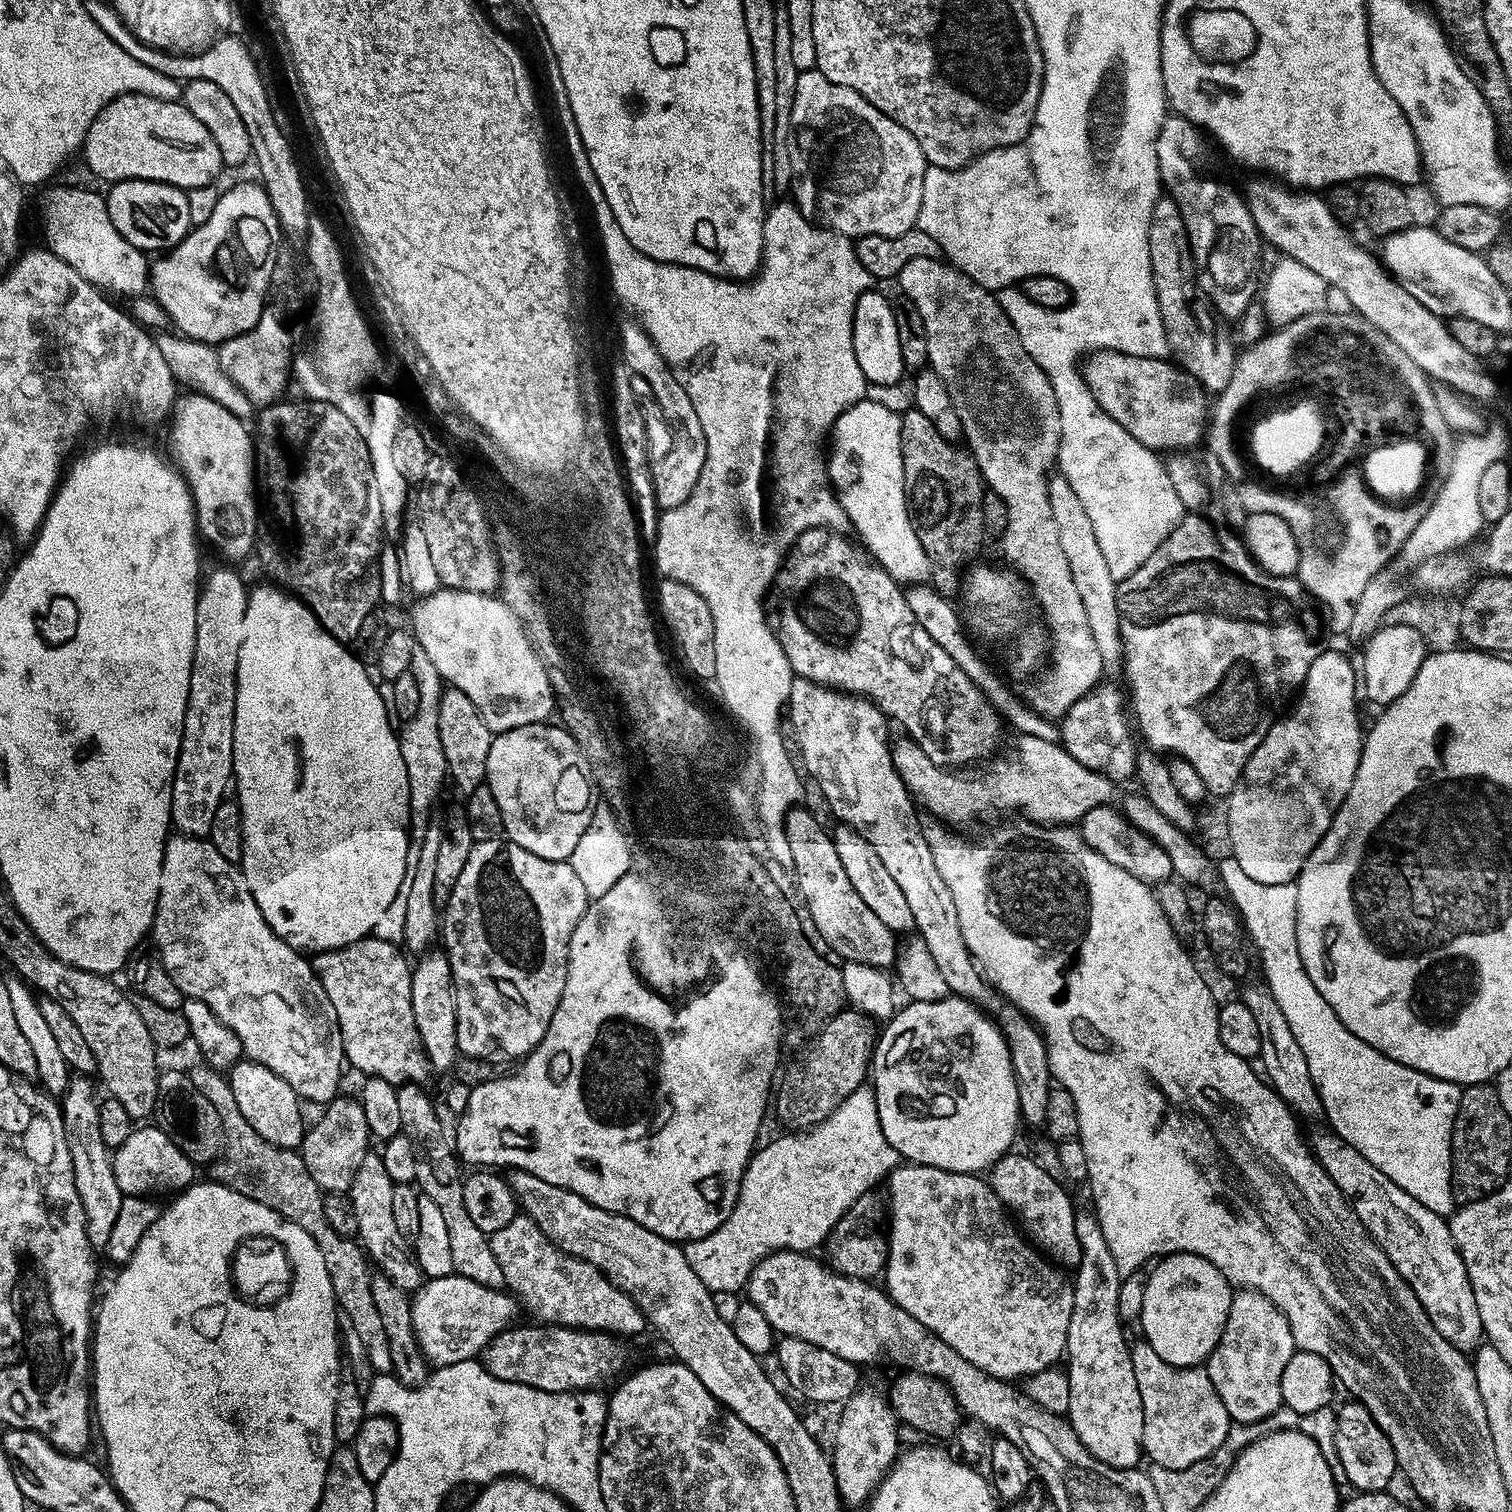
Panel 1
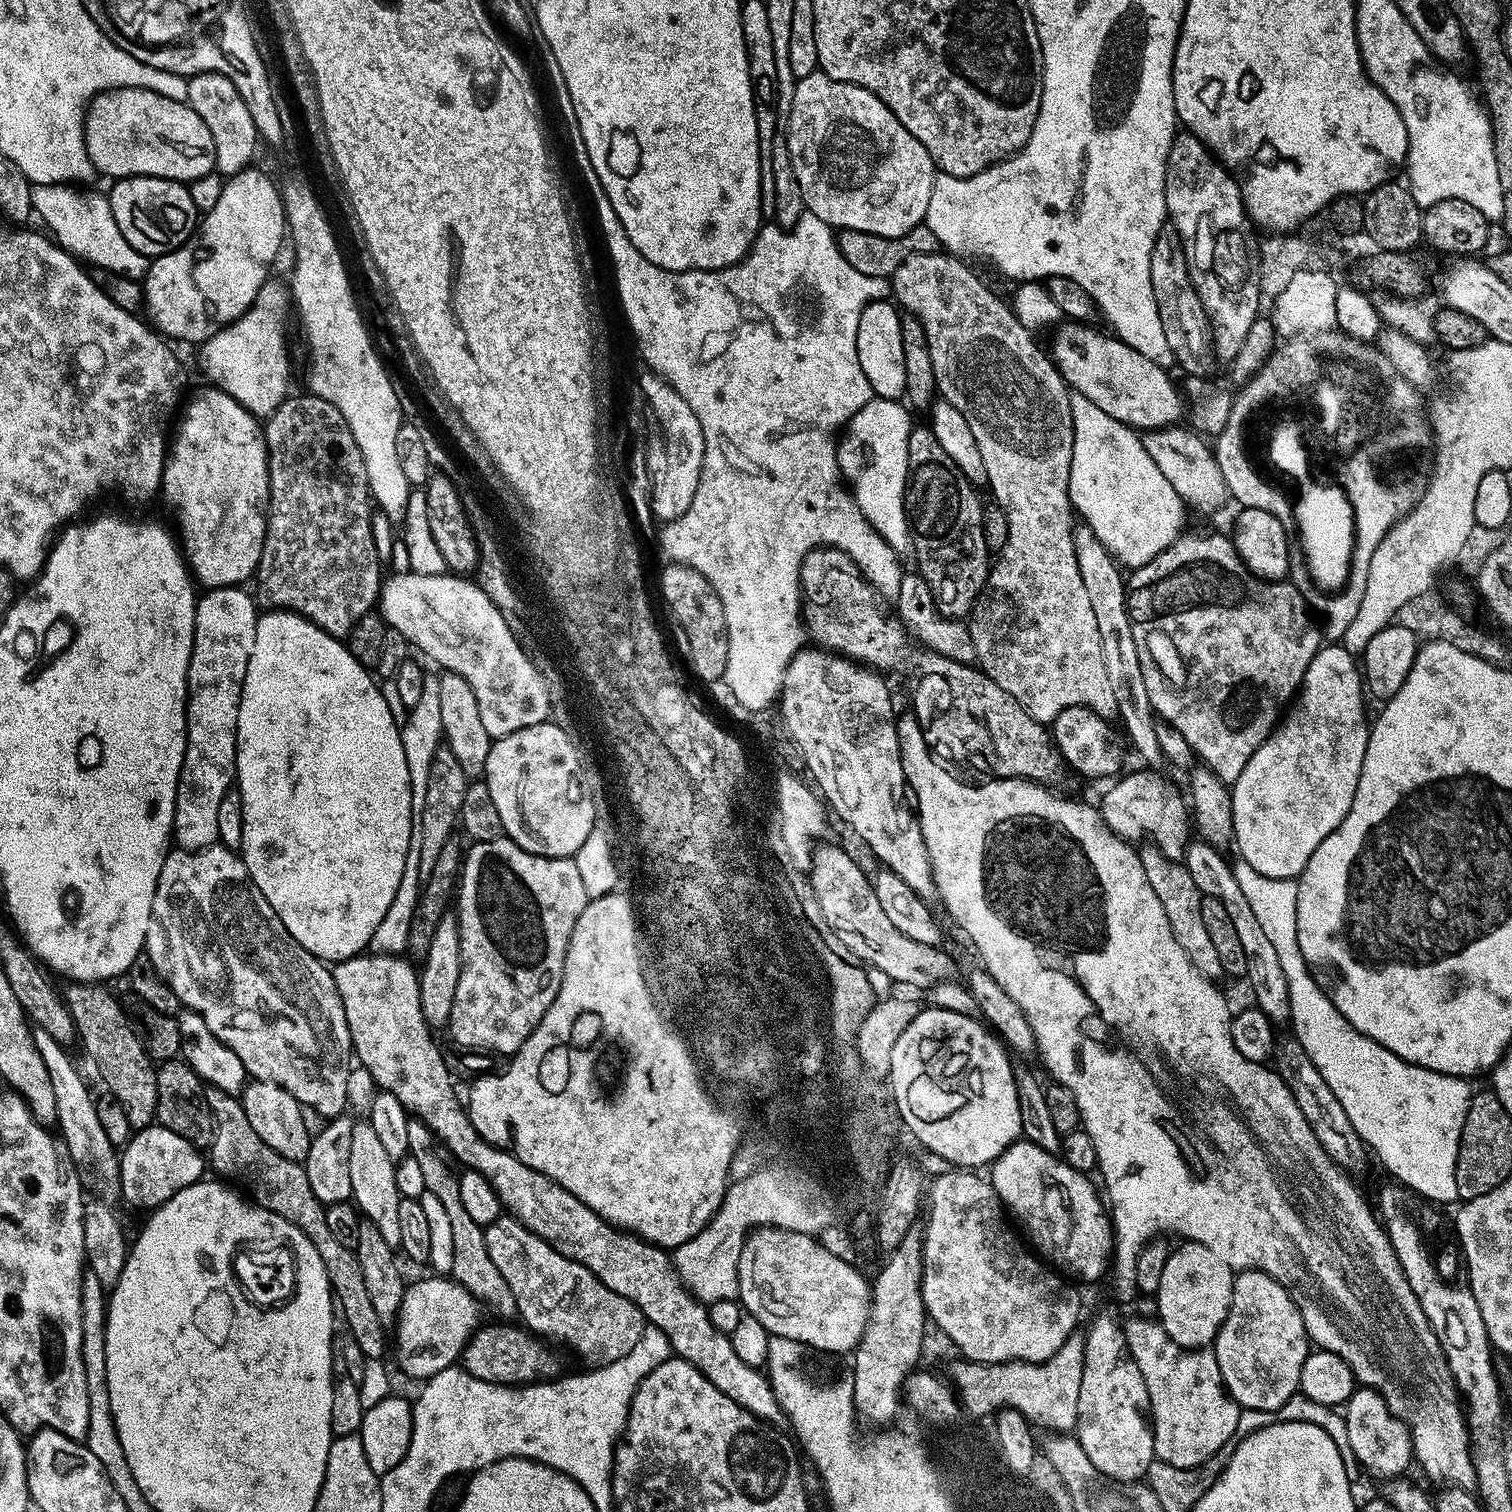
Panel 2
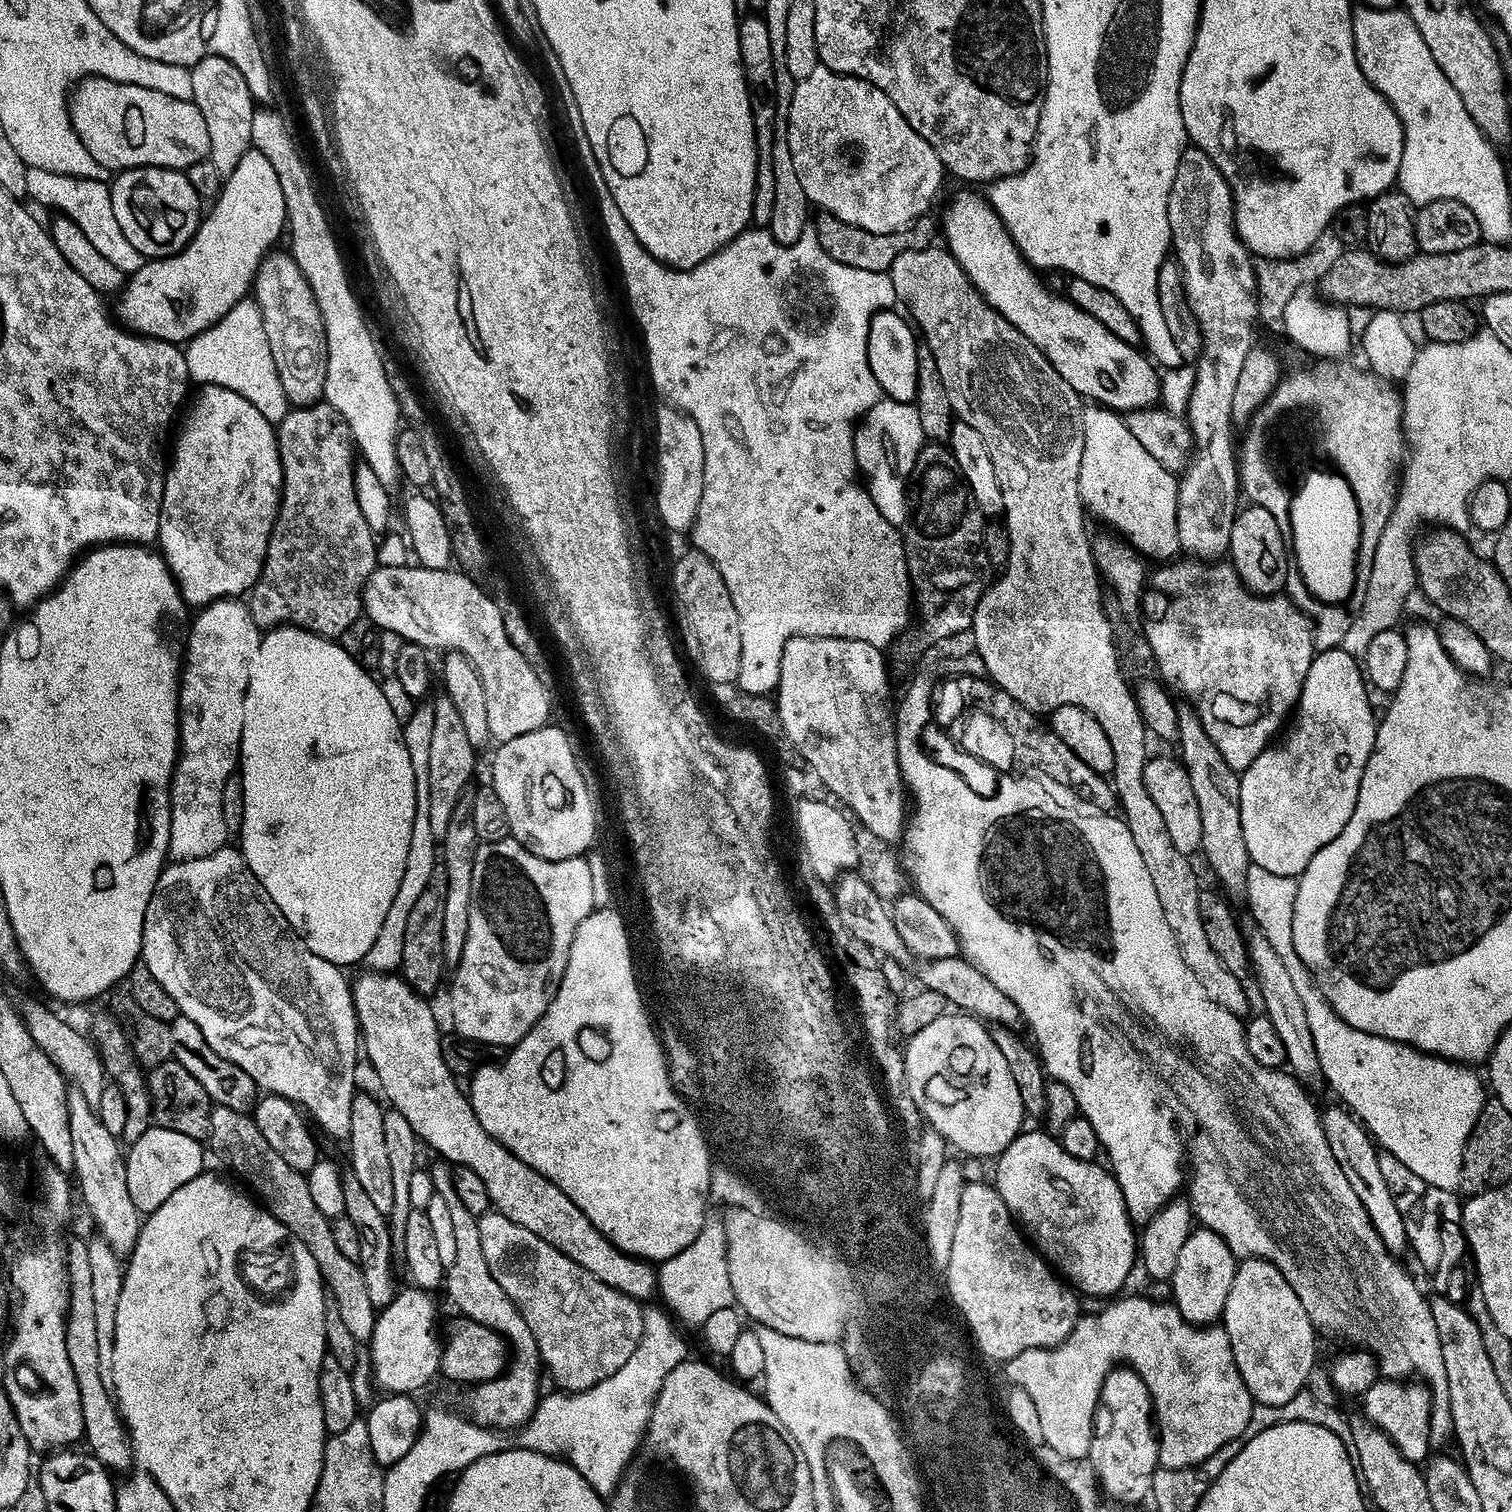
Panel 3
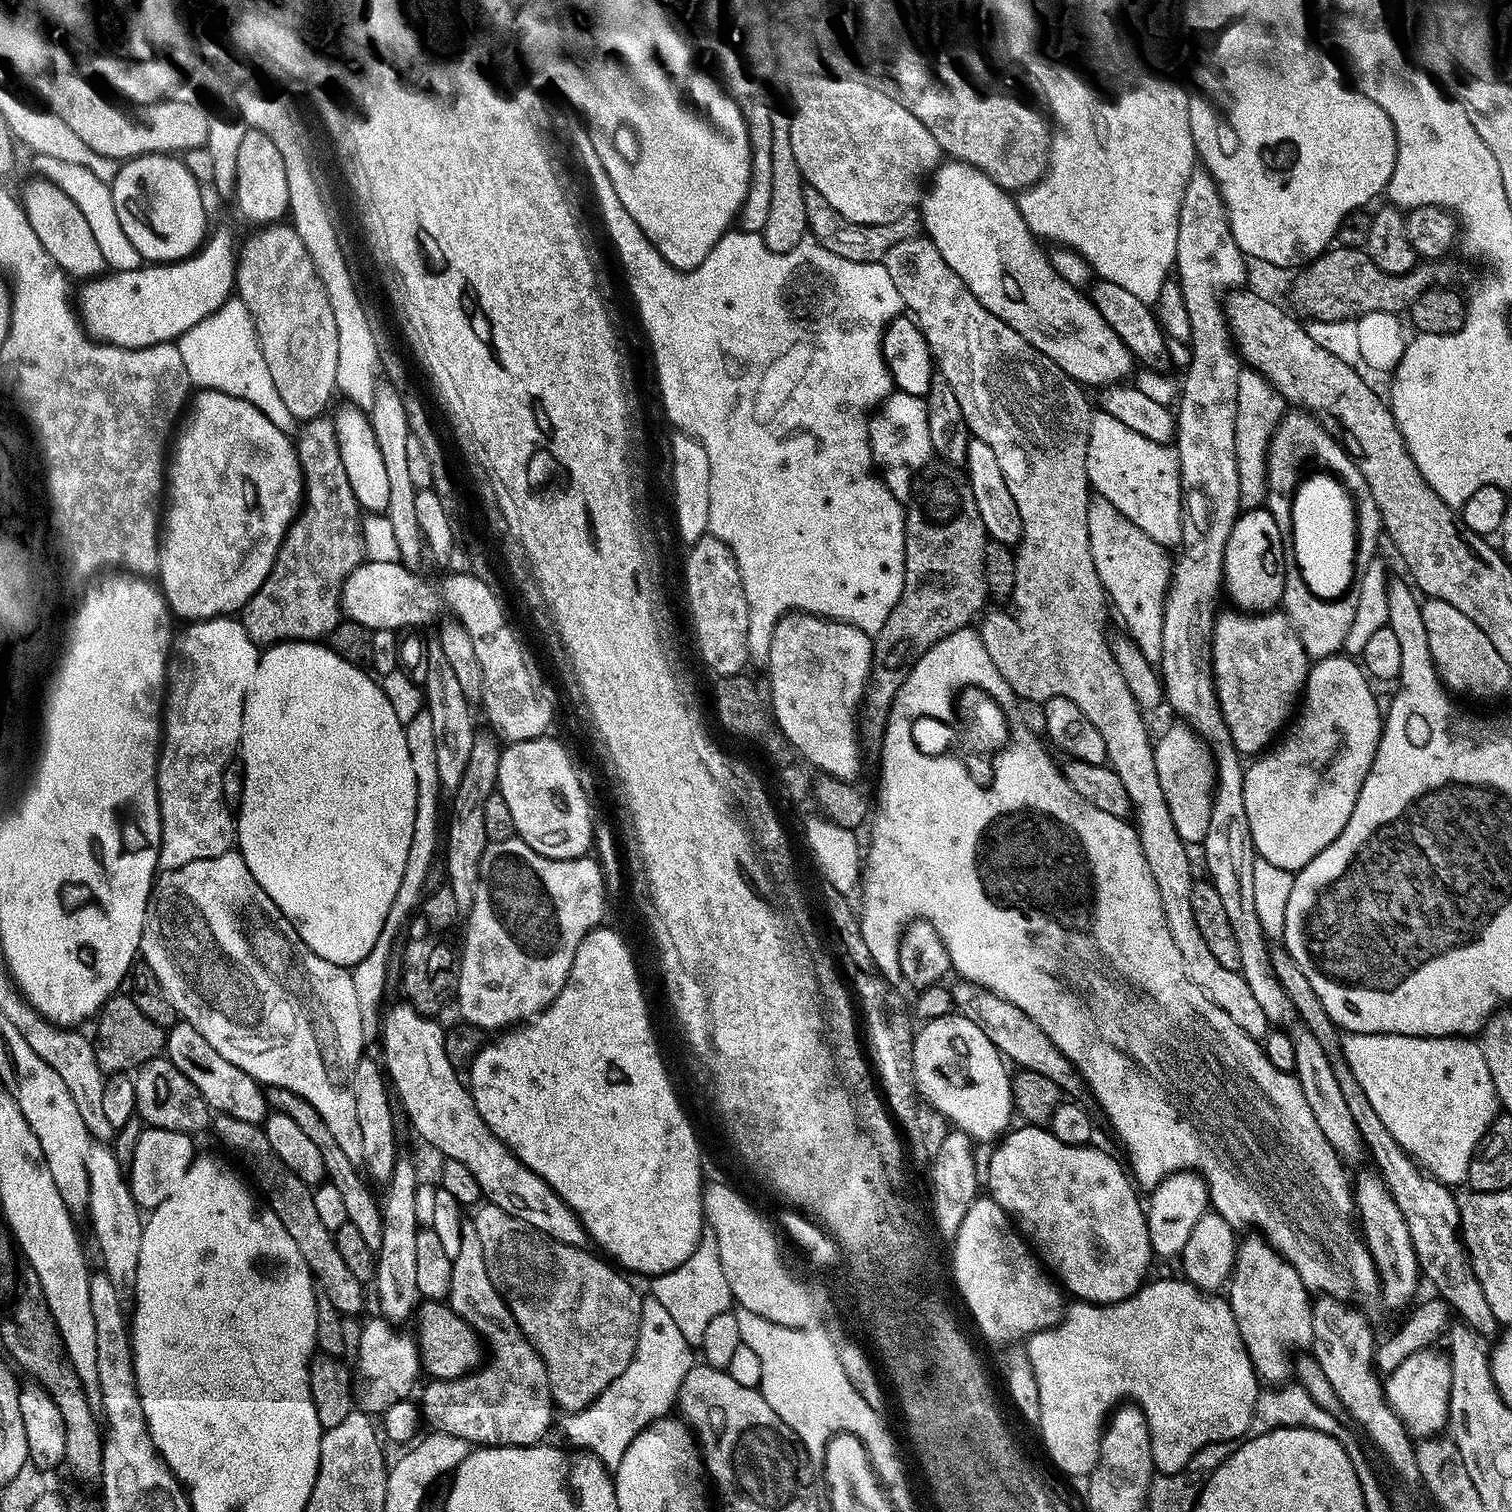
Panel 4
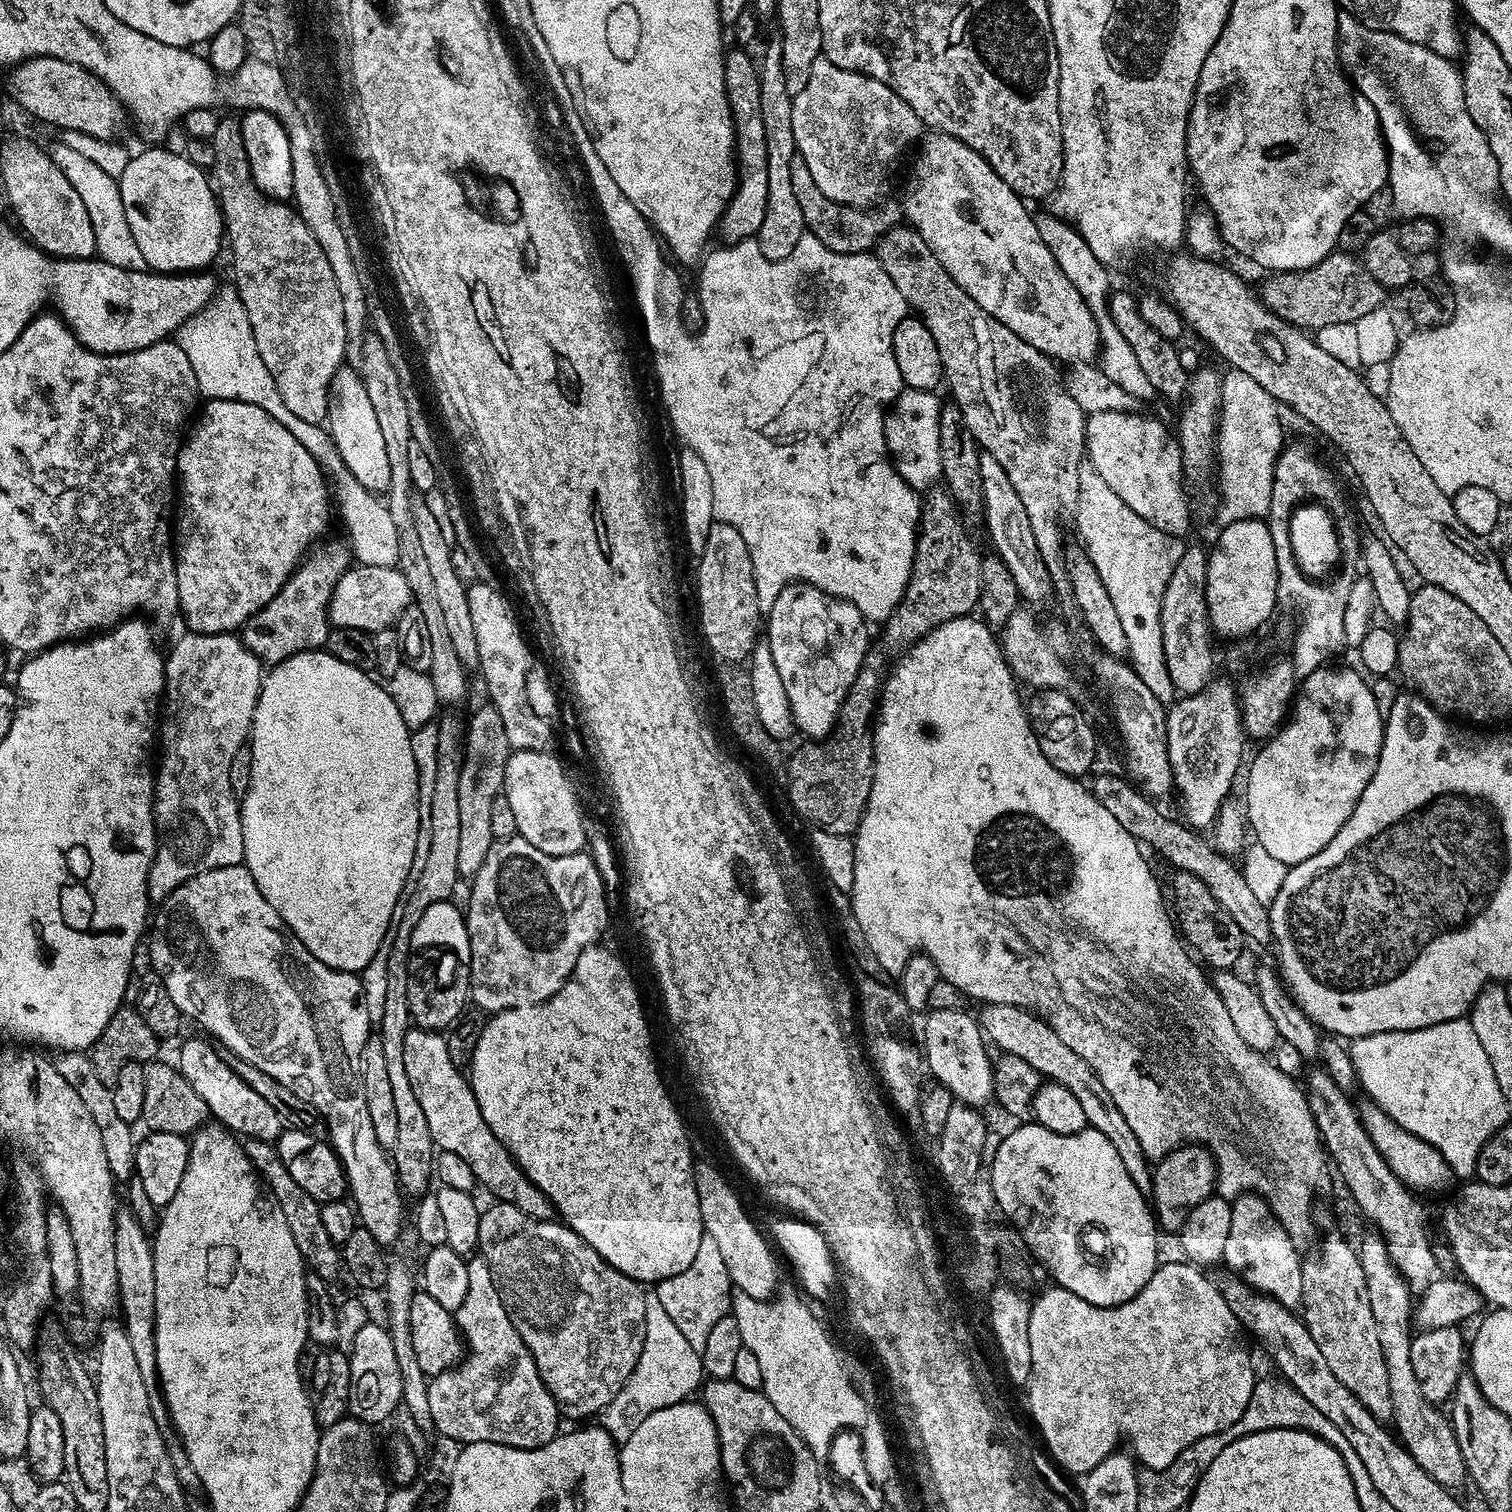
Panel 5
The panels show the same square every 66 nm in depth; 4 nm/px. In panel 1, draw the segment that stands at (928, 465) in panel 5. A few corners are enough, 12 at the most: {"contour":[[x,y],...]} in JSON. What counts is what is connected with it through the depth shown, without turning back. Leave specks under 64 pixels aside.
{"contour":[[865,398],[830,429],[828,481],[901,585],[932,564],[908,517],[901,413]]}

